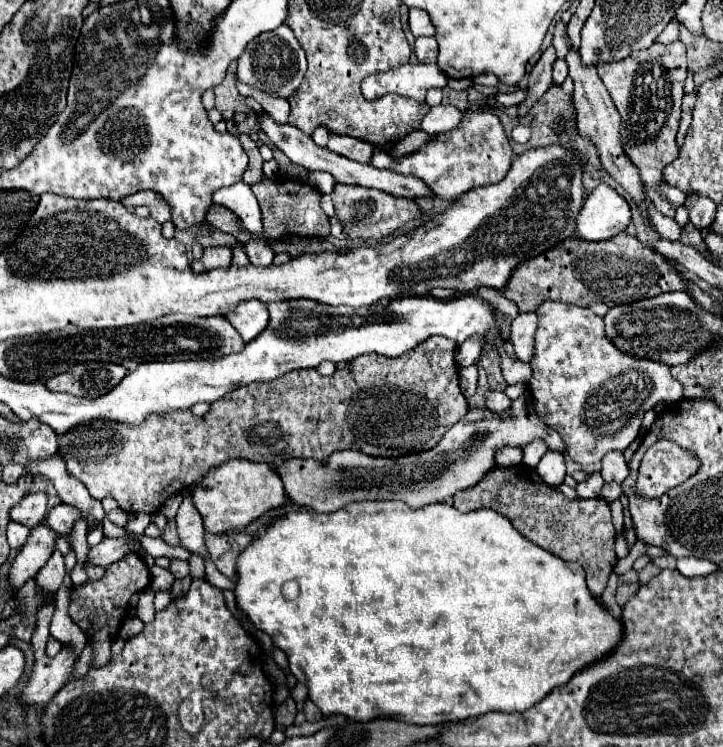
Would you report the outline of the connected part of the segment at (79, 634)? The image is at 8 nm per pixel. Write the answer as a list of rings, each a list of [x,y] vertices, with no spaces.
[[[65,577],[63,585],[57,591],[55,597],[55,613],[53,613],[53,621],[51,621],[51,635],[63,645],[63,647],[73,647],[73,651],[77,653],[77,657],[81,655],[83,647],[87,645],[87,637],[83,635],[83,631],[71,621],[67,607],[69,607],[69,593],[71,593],[71,577]]]

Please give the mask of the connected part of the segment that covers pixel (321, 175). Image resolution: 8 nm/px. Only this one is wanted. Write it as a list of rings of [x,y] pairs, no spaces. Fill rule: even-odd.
[[[311,171],[309,173],[309,183],[319,191],[319,193],[331,193],[337,185],[337,179],[331,173],[325,171]]]

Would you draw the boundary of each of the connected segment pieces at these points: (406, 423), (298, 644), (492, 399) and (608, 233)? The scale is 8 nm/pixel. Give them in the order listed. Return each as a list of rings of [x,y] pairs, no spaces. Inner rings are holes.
[[[429,337],[429,341],[417,345],[417,349],[411,349],[403,357],[391,359],[391,357],[381,357],[377,353],[355,357],[347,363],[345,369],[337,369],[331,377],[319,375],[317,369],[297,369],[297,371],[291,371],[291,373],[287,373],[279,379],[273,379],[269,383],[249,383],[249,385],[243,385],[241,389],[235,389],[233,393],[227,393],[225,397],[221,397],[221,401],[213,401],[211,411],[207,411],[203,417],[195,417],[189,409],[185,409],[185,411],[169,413],[169,417],[165,417],[165,419],[147,417],[145,425],[117,425],[113,421],[89,421],[89,425],[79,425],[77,429],[71,429],[71,433],[65,433],[65,437],[59,437],[57,453],[63,457],[67,471],[73,477],[77,477],[95,499],[113,497],[119,503],[119,507],[125,509],[127,513],[157,513],[169,495],[183,491],[183,487],[191,487],[211,467],[217,467],[223,461],[229,461],[235,457],[257,461],[257,463],[267,463],[267,465],[279,465],[281,461],[293,459],[293,457],[323,461],[331,453],[343,451],[343,449],[355,449],[355,451],[361,451],[367,455],[377,455],[377,457],[399,457],[399,455],[407,455],[407,453],[421,453],[421,451],[433,449],[441,441],[443,433],[467,413],[467,401],[459,389],[459,379],[457,379],[459,371],[457,371],[457,363],[455,363],[455,349],[457,349],[457,343],[449,341],[447,337]]]
[[[377,501],[377,503],[349,503],[333,513],[317,513],[309,509],[291,511],[273,521],[267,529],[253,537],[253,541],[239,553],[237,561],[237,607],[251,619],[251,623],[273,639],[273,645],[285,651],[289,669],[297,681],[309,687],[309,699],[321,713],[339,713],[355,721],[397,719],[417,725],[441,725],[479,717],[491,711],[527,711],[539,703],[553,687],[565,685],[573,673],[605,657],[623,637],[623,625],[589,593],[585,571],[579,563],[569,563],[553,553],[547,553],[535,543],[529,543],[503,515],[493,509],[477,509],[461,513],[449,503],[433,503],[411,509],[405,503]]]
[[[491,391],[487,395],[487,407],[489,407],[489,411],[493,411],[493,413],[499,415],[499,413],[505,413],[505,411],[511,409],[511,399],[505,393]]]
[[[597,185],[583,201],[577,217],[577,237],[585,241],[605,241],[623,233],[631,223],[627,201],[609,185]]]

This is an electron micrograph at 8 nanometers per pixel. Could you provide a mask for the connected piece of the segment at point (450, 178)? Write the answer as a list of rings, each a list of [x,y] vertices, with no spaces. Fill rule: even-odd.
[[[467,111],[463,113],[461,123],[453,131],[433,135],[425,147],[421,147],[411,155],[405,155],[401,159],[391,159],[389,153],[375,149],[371,157],[371,165],[377,169],[391,169],[395,173],[413,175],[421,179],[435,197],[457,199],[473,187],[501,181],[511,169],[513,157],[515,153],[509,145],[509,139],[497,115],[493,115],[491,111]],[[465,121],[471,121],[471,123],[465,123]]]

